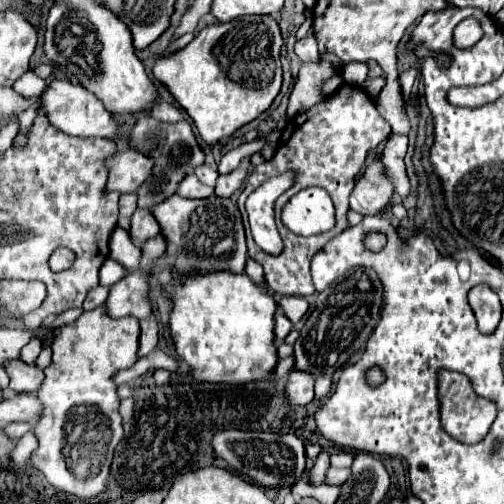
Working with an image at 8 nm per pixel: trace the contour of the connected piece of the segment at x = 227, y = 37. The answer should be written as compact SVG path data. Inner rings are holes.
M244 16L228 24L212 24L202 28L186 48L174 52L172 56L158 58L152 72L154 78L168 88L176 102L194 120L200 138L208 144L214 144L222 138L232 136L244 124L256 120L274 102L282 86L280 46L282 46L280 28L272 16Z

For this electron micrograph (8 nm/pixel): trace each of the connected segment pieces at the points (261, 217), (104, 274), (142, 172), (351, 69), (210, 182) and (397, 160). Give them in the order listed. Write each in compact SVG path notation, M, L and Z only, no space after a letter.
M294 170L274 176L266 180L262 186L258 186L246 200L246 212L250 218L254 242L268 254L280 254L284 248L274 220L274 202L294 184L294 178Z
M104 262L104 266L100 268L100 284L102 286L112 286L114 282L120 282L120 278L124 278L126 270L118 264L118 262Z
M120 150L108 158L108 188L118 192L136 192L152 176L154 160L138 150Z
M356 62L346 64L342 70L342 78L346 84L364 84L366 76L368 76L368 66L360 64L360 62L358 64Z
M202 164L202 166L198 166L196 168L196 176L200 178L200 182L204 182L206 186L216 186L216 178L218 178L218 172L216 170L212 170L210 166L206 166L206 164Z
M392 134L390 140L384 146L384 166L386 166L386 172L388 172L388 176L394 182L396 194L400 194L402 198L410 194L410 182L408 182L406 166L404 166L406 146L408 146L408 138L406 136L396 136L396 134Z

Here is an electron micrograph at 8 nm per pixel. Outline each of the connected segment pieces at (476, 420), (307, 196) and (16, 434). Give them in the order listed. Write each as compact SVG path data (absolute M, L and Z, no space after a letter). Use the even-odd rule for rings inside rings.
M448 370L440 372L440 402L442 402L442 426L450 436L458 438L460 442L468 444L480 442L496 418L496 402L478 396L472 388L470 378L460 372Z
M305 188L288 200L282 222L300 236L322 234L336 226L336 208L326 190Z
M12 422L8 424L4 430L10 438L22 438L26 432L30 432L34 428L34 424L28 424L28 422Z

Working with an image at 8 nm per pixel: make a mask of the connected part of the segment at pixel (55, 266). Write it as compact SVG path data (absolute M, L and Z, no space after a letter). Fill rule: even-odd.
M52 254L49 259L49 266L54 272L61 272L70 268L74 262L75 255L71 254Z

